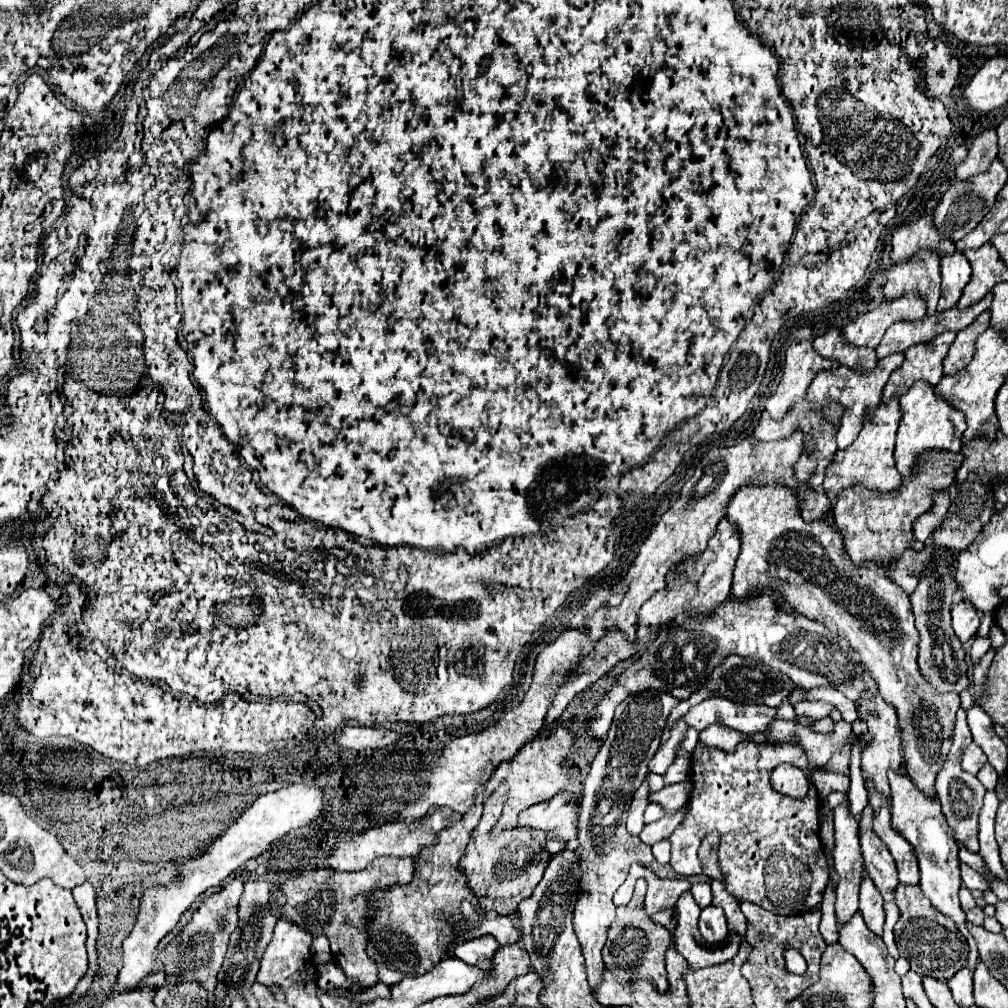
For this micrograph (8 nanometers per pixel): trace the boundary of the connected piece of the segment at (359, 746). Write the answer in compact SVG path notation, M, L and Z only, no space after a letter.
M356 726L356 728L344 728L342 736L338 738L338 744L352 748L355 751L378 750L384 746L390 746L402 738L400 732L394 730L382 730L382 728L366 728L366 726Z

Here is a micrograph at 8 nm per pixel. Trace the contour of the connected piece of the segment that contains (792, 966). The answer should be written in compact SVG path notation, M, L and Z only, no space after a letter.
M787 950L784 953L786 967L788 971L795 974L804 974L807 969L807 962L804 957L796 950Z

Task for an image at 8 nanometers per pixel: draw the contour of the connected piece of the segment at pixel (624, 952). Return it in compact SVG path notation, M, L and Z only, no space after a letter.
M640 878L640 880L636 880L636 890L634 890L632 900L626 906L618 906L616 920L614 920L612 928L608 930L608 940L602 950L602 956L604 956L606 968L614 974L614 978L620 984L650 980L660 992L668 992L664 952L670 944L672 934L648 918L648 914L644 910L644 896L646 896L646 882L644 882L644 878Z

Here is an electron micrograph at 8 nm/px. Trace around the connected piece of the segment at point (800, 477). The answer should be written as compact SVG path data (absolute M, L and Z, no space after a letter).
M800 456L800 462L796 462L796 470L794 470L796 480L808 484L808 478L810 478L812 470L814 470L814 462L808 456Z

